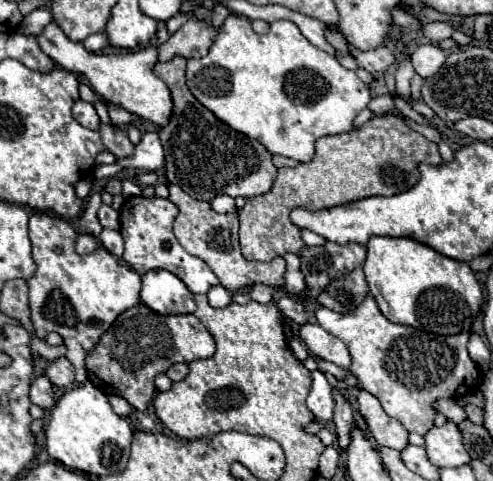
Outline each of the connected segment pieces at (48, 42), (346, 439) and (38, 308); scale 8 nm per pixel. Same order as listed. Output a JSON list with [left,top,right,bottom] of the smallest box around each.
[[38,22,172,126],[332,388,352,450],[26,212,142,384]]

